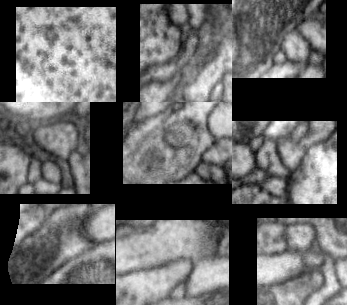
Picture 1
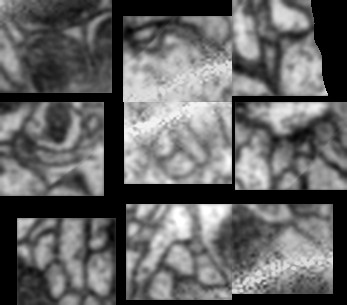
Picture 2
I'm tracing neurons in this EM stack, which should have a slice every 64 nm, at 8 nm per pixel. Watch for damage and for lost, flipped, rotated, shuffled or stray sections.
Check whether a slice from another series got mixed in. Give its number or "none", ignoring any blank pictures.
none

